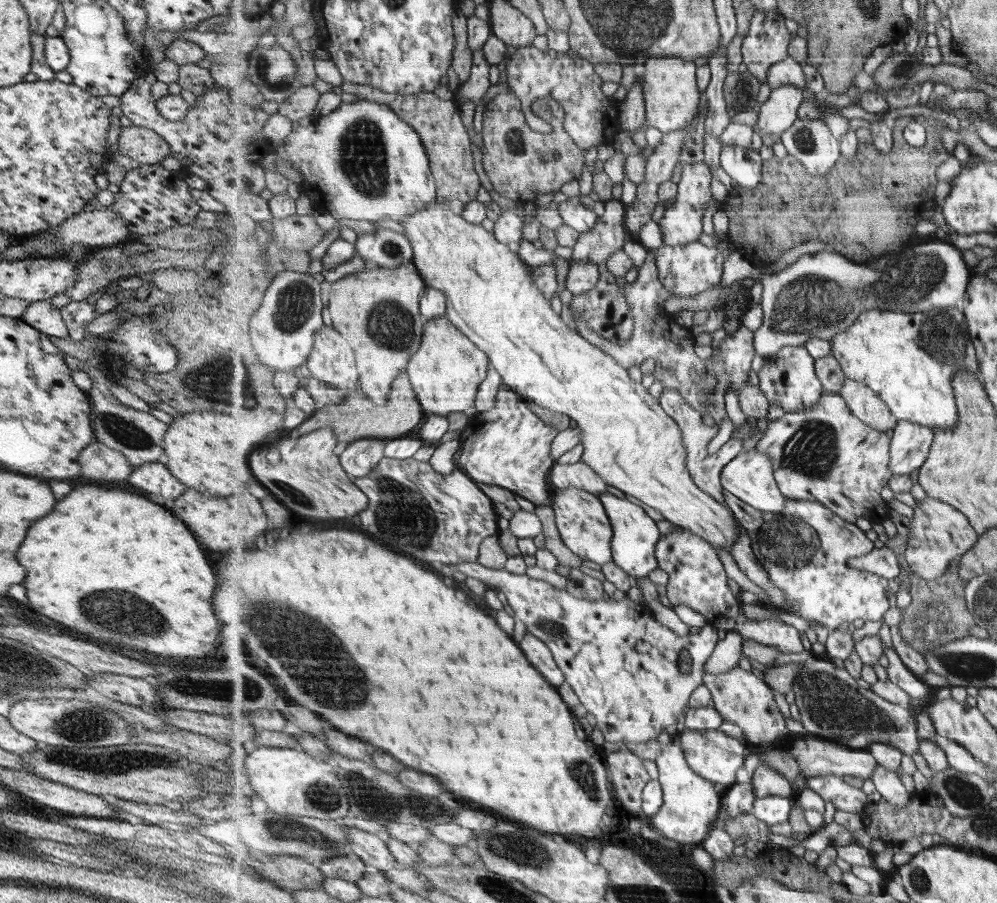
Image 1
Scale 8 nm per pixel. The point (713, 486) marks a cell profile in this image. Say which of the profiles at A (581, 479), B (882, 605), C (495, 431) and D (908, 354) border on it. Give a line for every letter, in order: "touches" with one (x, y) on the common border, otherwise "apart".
A: apart
B: touches (725, 497)
C: apart
D: apart

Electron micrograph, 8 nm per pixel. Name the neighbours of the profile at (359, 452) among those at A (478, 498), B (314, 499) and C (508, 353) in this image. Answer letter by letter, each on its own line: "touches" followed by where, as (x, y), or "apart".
A: touches (372, 470)
B: touches (343, 466)
C: apart

